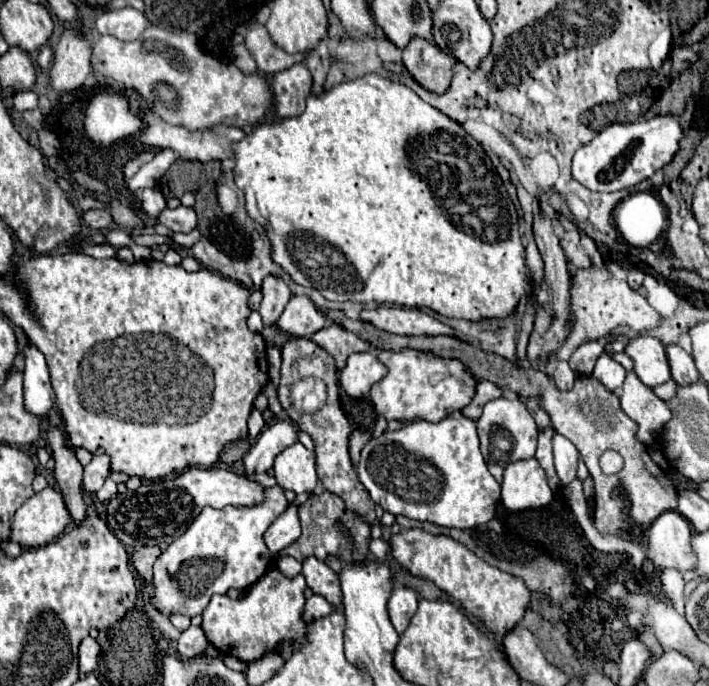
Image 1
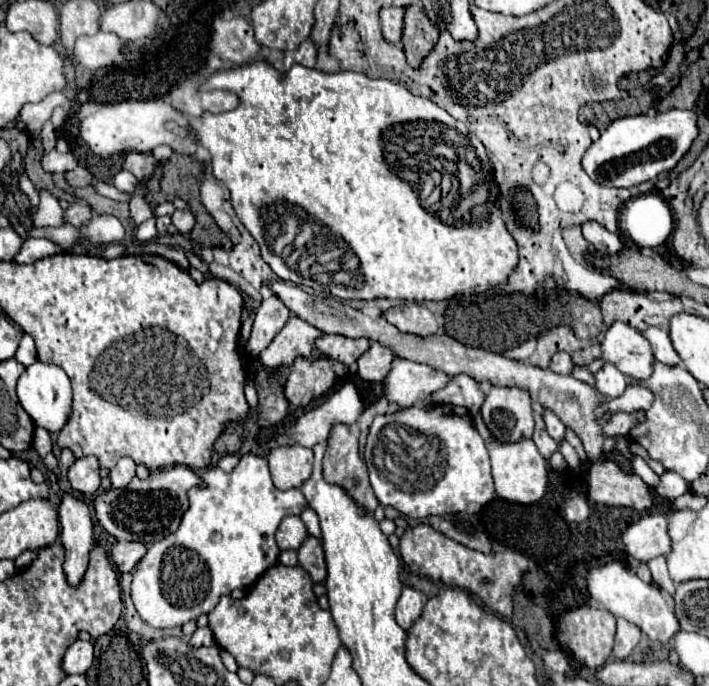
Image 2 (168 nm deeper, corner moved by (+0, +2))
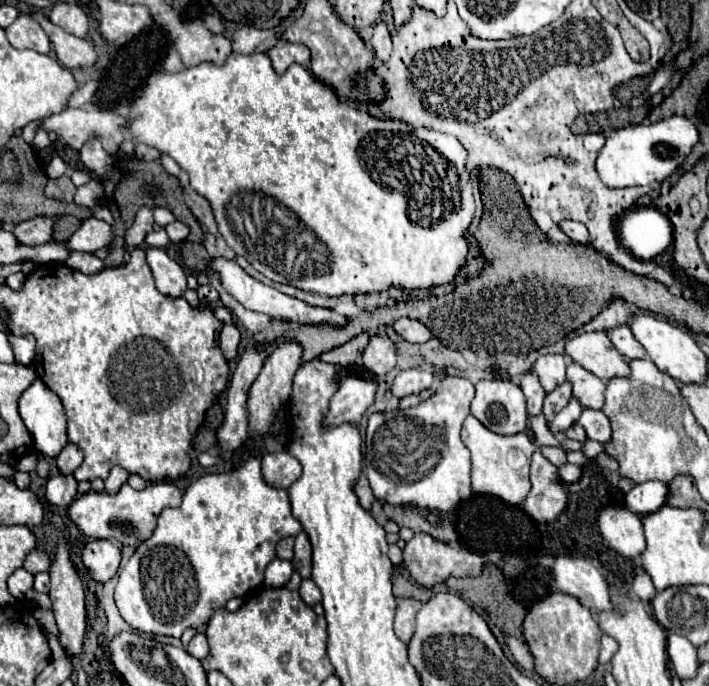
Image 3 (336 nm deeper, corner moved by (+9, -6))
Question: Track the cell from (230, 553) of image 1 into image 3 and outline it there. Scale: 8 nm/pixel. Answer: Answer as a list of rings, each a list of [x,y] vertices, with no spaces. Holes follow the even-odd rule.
[[[285,431],[279,435],[249,435],[245,445],[253,451],[253,455],[247,463],[227,473],[209,473],[199,477],[187,487],[179,507],[167,507],[161,511],[161,521],[157,521],[153,537],[137,547],[135,555],[119,573],[119,583],[115,589],[117,609],[135,631],[181,637],[187,627],[197,629],[199,625],[205,625],[213,609],[225,607],[225,603],[233,597],[245,597],[251,589],[263,583],[265,569],[269,561],[275,559],[277,541],[287,535],[301,533],[301,523],[291,513],[287,491],[265,485],[261,477],[263,455],[285,449],[283,439]]]

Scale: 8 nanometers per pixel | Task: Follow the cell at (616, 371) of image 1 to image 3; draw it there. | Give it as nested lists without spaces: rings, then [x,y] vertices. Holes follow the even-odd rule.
[[[567,357],[567,379],[573,385],[573,397],[579,399],[583,407],[601,409],[605,405],[607,381],[583,369],[579,363],[571,361],[569,357]]]

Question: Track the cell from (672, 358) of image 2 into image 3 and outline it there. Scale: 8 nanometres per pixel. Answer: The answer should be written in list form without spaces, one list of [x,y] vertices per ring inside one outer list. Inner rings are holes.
[[[615,327],[615,329],[607,331],[607,335],[611,337],[611,341],[617,347],[617,351],[621,355],[625,355],[627,359],[643,359],[647,355],[645,347],[633,337],[629,327]]]

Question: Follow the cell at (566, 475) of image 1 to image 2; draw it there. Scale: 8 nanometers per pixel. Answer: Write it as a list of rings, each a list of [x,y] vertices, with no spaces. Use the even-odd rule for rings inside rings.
[[[544,409],[544,411],[542,411],[542,419],[544,419],[544,423],[546,423],[548,435],[550,435],[554,441],[560,443],[560,441],[564,439],[564,431],[566,431],[564,423],[562,423],[550,409]]]

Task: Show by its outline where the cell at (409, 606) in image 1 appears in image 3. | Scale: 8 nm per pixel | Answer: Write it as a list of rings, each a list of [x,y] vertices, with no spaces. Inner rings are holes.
[[[397,599],[395,613],[395,635],[407,643],[415,631],[415,615],[421,609],[421,603],[415,599]]]

